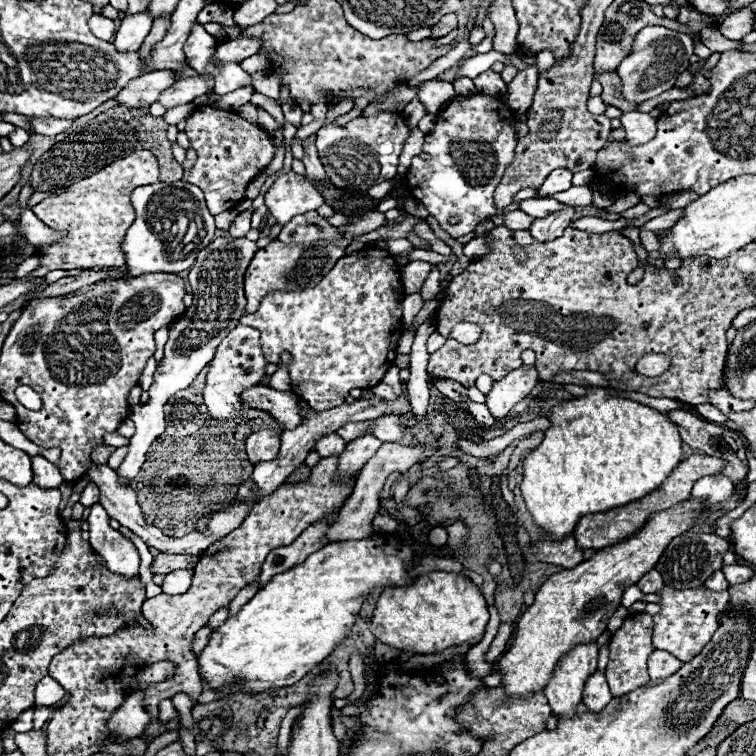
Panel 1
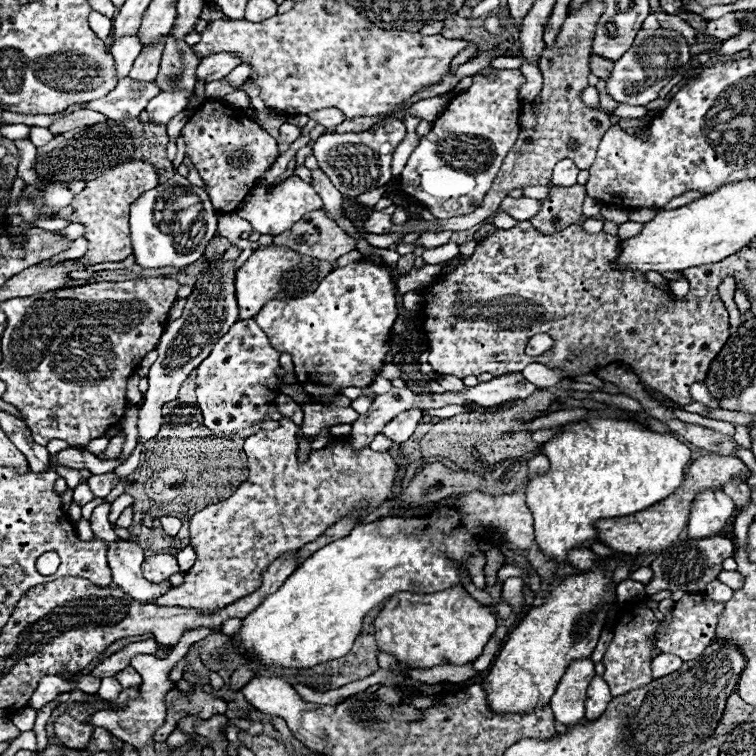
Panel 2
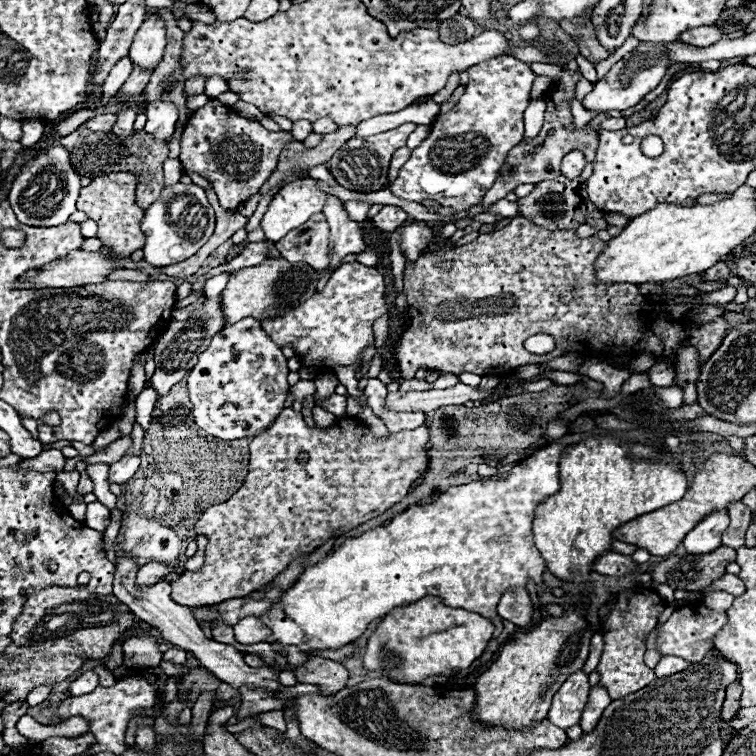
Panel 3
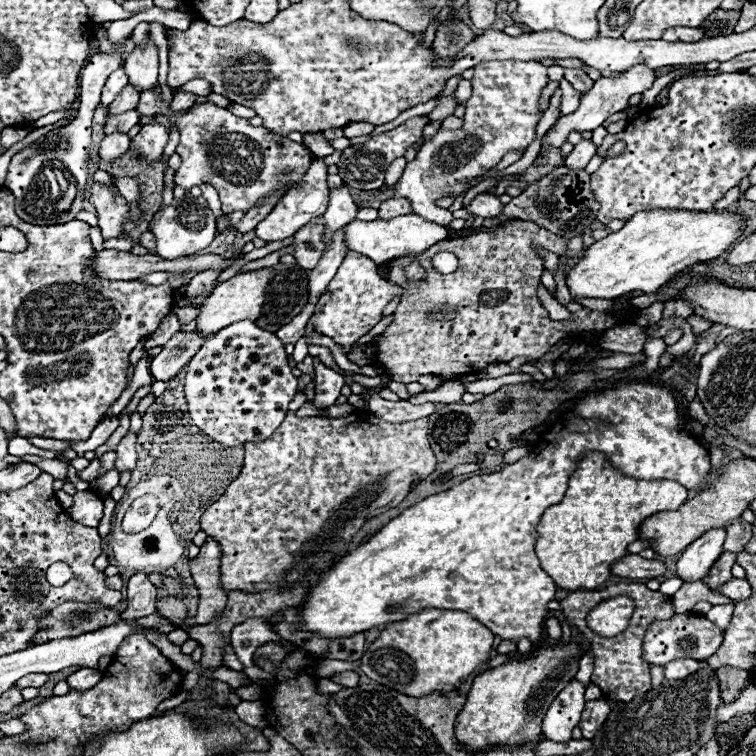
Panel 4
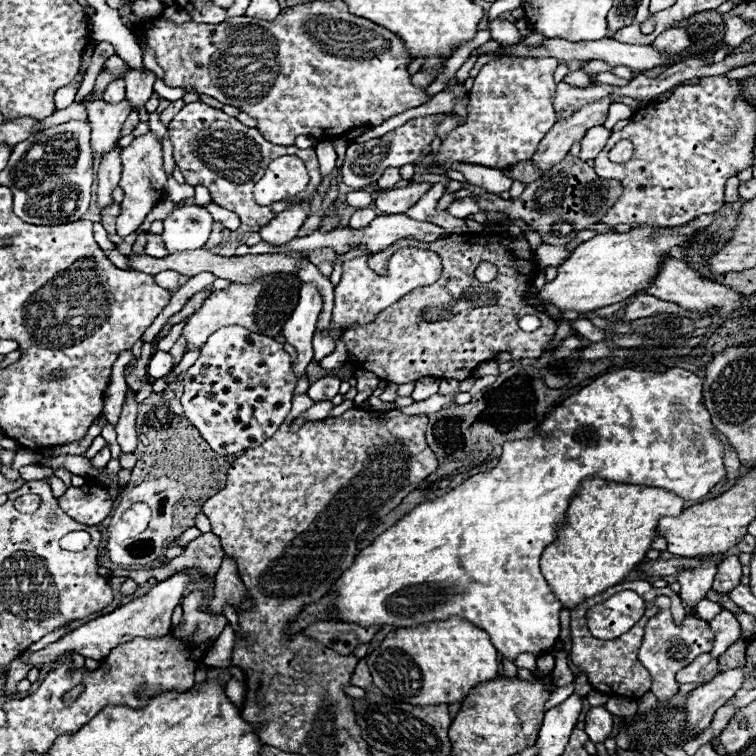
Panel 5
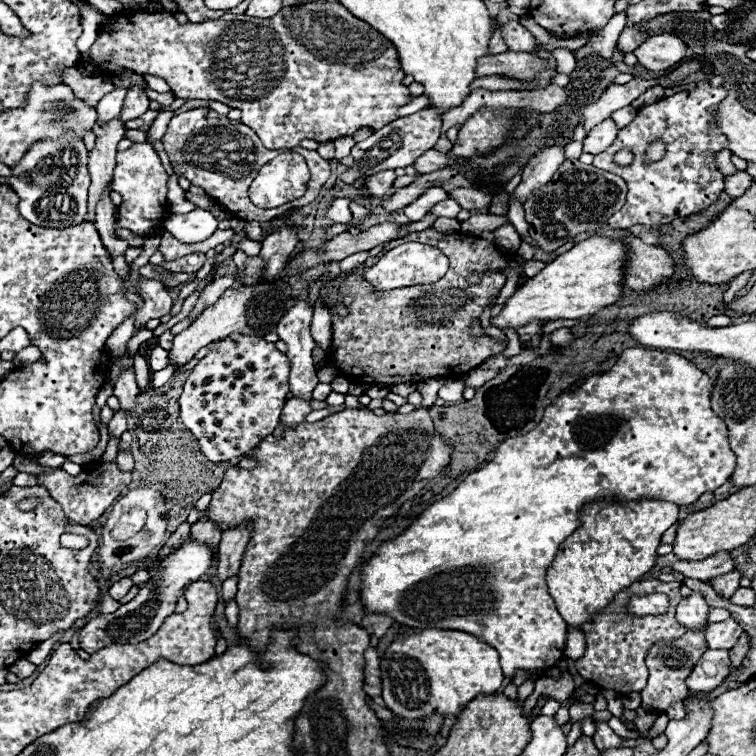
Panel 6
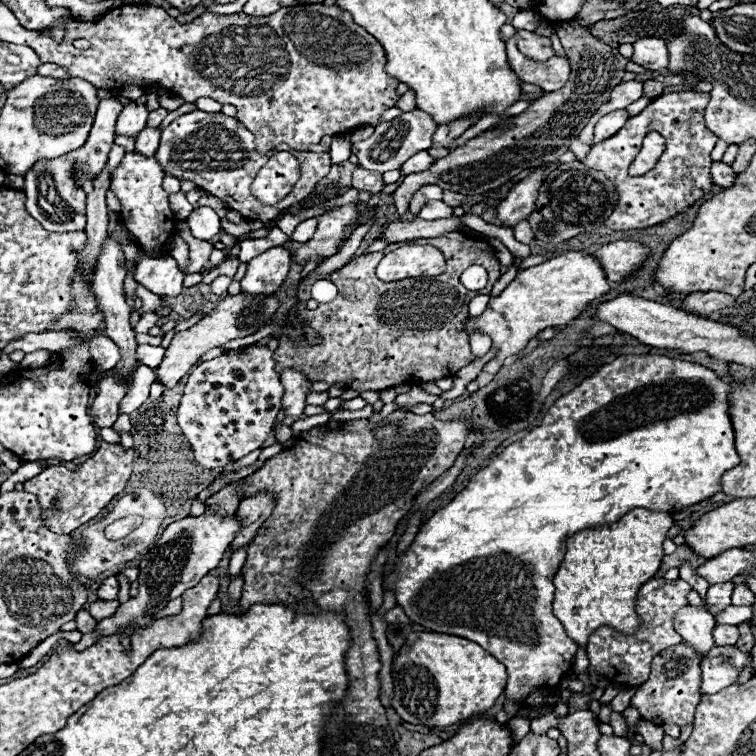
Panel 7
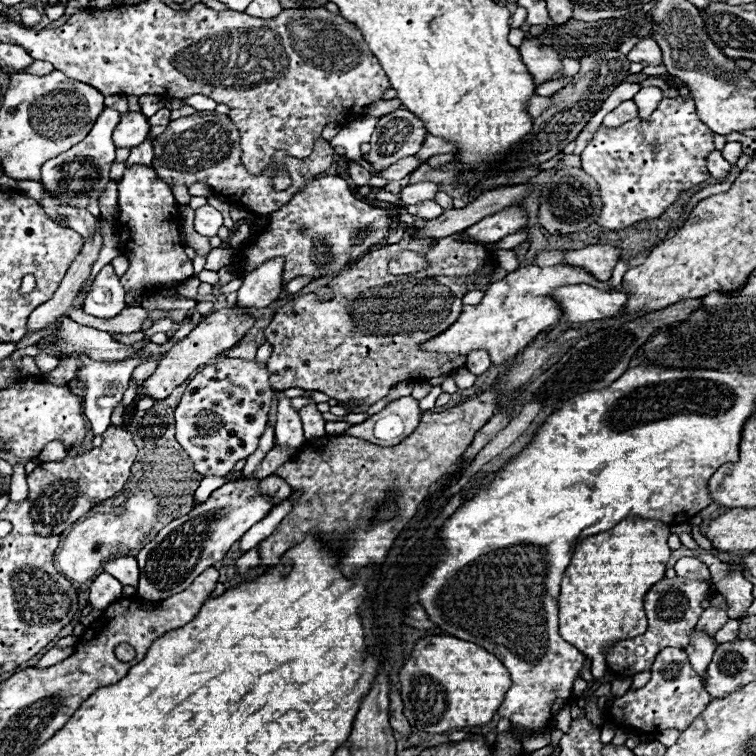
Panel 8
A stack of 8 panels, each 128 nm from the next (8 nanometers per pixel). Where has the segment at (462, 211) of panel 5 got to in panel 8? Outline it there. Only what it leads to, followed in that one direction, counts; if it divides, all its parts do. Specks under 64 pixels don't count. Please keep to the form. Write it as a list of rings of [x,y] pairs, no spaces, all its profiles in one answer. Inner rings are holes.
[[[426,200],[426,202],[422,202],[422,204],[406,206],[406,210],[408,210],[412,216],[422,218],[422,220],[434,220],[434,218],[438,218],[438,216],[444,212],[444,208],[438,206],[434,200]]]

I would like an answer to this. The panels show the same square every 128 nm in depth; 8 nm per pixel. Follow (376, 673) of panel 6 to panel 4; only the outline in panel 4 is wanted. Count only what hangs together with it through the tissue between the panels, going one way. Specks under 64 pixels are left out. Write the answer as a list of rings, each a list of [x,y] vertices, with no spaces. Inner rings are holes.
[[[346,670],[346,672],[338,672],[338,674],[332,674],[330,676],[332,682],[344,686],[344,688],[350,688],[350,686],[356,686],[358,684],[358,674],[352,672],[352,670]]]

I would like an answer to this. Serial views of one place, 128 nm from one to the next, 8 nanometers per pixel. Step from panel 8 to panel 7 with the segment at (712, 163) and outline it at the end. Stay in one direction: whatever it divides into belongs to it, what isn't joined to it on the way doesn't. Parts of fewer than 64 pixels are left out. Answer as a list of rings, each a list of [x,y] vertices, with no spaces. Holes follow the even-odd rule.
[[[714,162],[712,164],[712,178],[714,178],[714,184],[718,184],[722,188],[734,186],[734,182],[736,182],[736,174],[734,174],[732,166],[728,166],[724,162]]]

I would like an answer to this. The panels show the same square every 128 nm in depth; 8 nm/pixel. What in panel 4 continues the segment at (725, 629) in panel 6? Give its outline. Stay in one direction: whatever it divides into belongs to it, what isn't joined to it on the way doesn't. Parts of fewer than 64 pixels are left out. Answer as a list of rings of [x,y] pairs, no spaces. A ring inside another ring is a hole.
[[[714,604],[710,610],[708,610],[708,614],[706,614],[706,618],[710,618],[716,626],[720,626],[722,630],[730,624],[730,618],[732,618],[732,604]]]

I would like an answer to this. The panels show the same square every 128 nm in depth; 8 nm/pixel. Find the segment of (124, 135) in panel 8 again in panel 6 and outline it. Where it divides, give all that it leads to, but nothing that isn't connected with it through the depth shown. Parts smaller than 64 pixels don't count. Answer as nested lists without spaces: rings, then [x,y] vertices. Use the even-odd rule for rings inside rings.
[[[130,86],[128,94],[126,94],[126,100],[124,100],[122,114],[120,114],[122,122],[128,122],[132,118],[142,116],[148,110],[148,104],[150,104],[150,98],[146,96],[144,88],[142,86]]]

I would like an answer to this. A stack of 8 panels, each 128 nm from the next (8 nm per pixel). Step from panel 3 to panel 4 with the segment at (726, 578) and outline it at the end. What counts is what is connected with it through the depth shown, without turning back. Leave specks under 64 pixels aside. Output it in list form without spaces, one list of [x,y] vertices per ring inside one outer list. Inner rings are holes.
[[[732,578],[730,582],[724,582],[720,588],[716,588],[716,590],[712,590],[712,592],[716,592],[716,594],[722,594],[722,596],[728,596],[728,598],[732,598],[732,600],[746,600],[746,598],[750,598],[750,584],[746,582],[746,580],[742,580],[742,578]]]

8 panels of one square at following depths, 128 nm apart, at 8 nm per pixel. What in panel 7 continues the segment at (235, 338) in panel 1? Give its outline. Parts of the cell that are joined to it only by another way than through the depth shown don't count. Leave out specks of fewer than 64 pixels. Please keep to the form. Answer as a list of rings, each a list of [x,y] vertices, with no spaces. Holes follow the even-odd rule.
[[[248,344],[238,350],[228,350],[222,356],[198,364],[188,376],[184,396],[178,406],[178,424],[192,444],[196,462],[204,468],[218,468],[258,450],[272,432],[276,414],[282,408],[282,394],[284,390],[276,372],[274,354],[264,344]]]

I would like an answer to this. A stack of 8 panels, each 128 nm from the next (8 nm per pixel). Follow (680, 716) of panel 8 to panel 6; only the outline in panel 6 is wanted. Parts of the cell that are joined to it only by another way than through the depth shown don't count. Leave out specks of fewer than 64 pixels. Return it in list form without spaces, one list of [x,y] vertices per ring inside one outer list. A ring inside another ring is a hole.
[[[686,630],[684,636],[676,638],[676,640],[668,640],[668,642],[656,642],[646,656],[646,666],[650,672],[648,684],[646,688],[640,692],[642,694],[642,704],[650,706],[656,712],[666,712],[666,708],[676,702],[676,700],[684,700],[688,696],[688,688],[684,684],[686,676],[690,674],[690,670],[694,668],[694,662],[698,662],[698,658],[708,650],[706,646],[706,636],[704,630]]]

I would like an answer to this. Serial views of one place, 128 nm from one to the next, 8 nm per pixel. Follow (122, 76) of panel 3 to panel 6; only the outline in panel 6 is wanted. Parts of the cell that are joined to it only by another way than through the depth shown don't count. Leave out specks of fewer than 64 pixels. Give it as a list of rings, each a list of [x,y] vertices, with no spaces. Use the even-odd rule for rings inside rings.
[[[114,88],[112,92],[108,92],[102,102],[98,104],[98,120],[100,122],[108,122],[110,118],[118,116],[120,110],[122,110],[122,102],[124,102],[124,96],[126,96],[126,88]]]

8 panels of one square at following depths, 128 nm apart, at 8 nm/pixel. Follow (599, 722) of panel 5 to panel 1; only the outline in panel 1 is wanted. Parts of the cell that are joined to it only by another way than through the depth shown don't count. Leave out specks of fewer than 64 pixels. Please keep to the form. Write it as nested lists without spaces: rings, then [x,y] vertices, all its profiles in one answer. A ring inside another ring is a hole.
[[[596,670],[596,672],[586,680],[582,702],[588,706],[588,710],[600,712],[610,700],[612,700],[612,694],[610,694],[610,688],[608,688],[604,670]]]

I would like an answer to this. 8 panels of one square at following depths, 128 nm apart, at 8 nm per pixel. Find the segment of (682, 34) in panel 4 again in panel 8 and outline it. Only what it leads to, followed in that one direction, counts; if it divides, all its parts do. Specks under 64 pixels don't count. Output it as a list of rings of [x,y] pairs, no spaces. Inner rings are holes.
[[[642,38],[630,52],[630,62],[640,62],[642,66],[660,66],[662,64],[662,50],[654,38]]]

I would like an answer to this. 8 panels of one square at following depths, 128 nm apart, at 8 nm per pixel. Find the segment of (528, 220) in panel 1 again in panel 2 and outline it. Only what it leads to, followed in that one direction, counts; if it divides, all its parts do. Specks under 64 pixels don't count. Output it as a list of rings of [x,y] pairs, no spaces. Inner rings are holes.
[[[498,212],[496,216],[494,216],[494,222],[492,222],[496,228],[504,228],[504,230],[510,230],[510,228],[514,228],[518,222],[510,216],[510,214],[504,214],[504,212]]]

